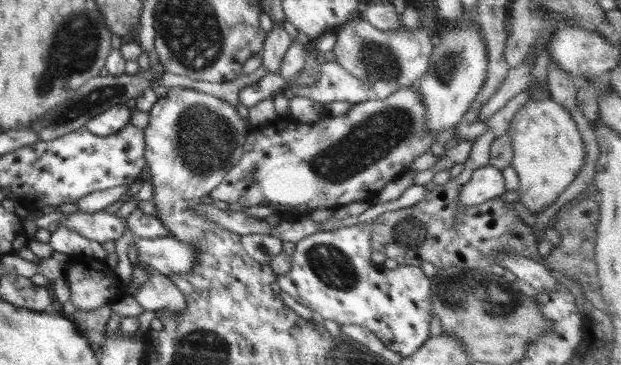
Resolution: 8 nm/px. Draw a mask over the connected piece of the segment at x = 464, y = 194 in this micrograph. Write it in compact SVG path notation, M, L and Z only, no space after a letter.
M481 167L474 171L468 183L460 188L458 203L464 206L476 206L490 199L500 198L505 193L504 176L497 167Z

